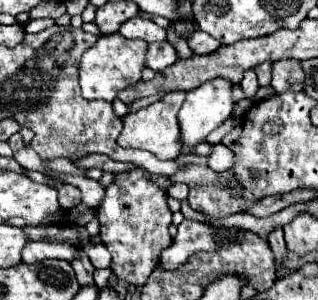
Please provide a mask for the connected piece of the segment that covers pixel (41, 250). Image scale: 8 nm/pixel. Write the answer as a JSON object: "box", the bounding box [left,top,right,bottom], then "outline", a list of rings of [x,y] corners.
{"box":[23,240,77,264],"outline":[[[47,240],[29,242],[23,248],[23,262],[33,264],[33,262],[39,262],[43,258],[71,260],[75,256],[75,252],[77,252],[77,246],[73,246],[73,244],[57,244],[57,242],[47,242]]]}

